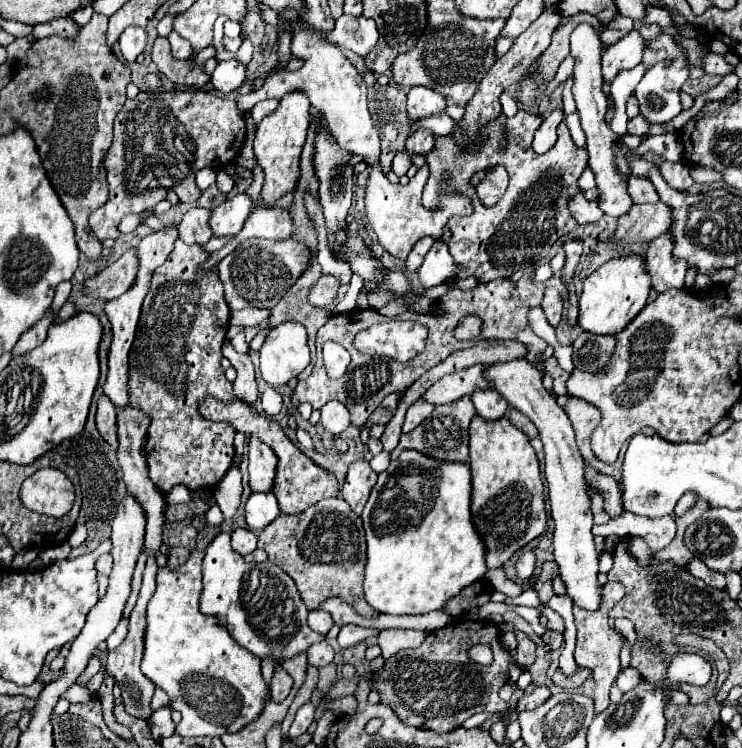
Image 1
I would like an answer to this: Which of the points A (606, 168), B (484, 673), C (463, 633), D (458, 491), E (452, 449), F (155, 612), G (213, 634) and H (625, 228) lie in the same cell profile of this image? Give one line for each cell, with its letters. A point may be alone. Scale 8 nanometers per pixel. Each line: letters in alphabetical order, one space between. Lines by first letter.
A
B C
D
E
F G
H

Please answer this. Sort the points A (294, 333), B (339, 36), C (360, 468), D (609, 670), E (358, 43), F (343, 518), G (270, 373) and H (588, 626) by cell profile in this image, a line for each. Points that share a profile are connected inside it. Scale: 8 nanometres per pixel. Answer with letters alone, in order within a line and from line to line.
A G
B E
C
D H
F

